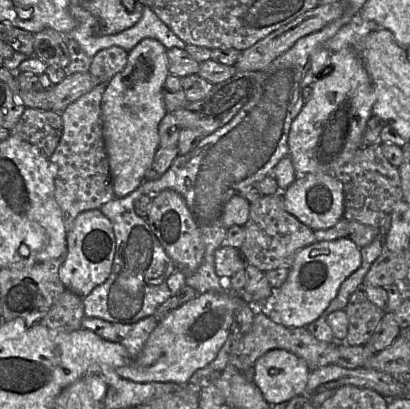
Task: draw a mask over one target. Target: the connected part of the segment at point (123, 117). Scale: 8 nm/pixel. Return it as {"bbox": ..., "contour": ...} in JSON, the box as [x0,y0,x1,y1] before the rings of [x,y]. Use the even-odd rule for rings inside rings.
{"bbox":[101,39,169,197],"contour":[[[143,39],[130,52],[124,69],[105,84],[101,100],[102,135],[116,197],[125,197],[146,179],[155,153],[160,147],[158,126],[168,112],[163,99],[163,85],[169,73],[167,49],[154,39]]]}

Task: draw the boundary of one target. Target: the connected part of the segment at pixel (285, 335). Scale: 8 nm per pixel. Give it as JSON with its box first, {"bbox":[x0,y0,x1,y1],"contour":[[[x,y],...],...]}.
{"bbox":[230,312,339,372],"contour":[[[263,312],[255,315],[250,331],[231,345],[230,364],[240,372],[252,369],[262,355],[273,349],[284,349],[295,353],[305,361],[310,370],[333,364],[337,359],[339,342],[317,340],[305,327],[286,327],[272,321]]]}

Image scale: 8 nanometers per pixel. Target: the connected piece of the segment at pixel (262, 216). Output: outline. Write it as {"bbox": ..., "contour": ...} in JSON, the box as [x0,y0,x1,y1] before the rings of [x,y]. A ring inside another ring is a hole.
{"bbox":[239,193,318,272],"contour":[[[281,193],[263,195],[251,203],[249,218],[244,225],[244,230],[245,239],[239,251],[247,263],[263,272],[277,268],[290,269],[299,250],[318,242],[314,231],[287,211]]]}

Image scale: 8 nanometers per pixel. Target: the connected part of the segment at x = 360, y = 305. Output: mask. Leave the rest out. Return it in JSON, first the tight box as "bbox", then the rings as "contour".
{"bbox":[344,289,385,346],"contour":[[[363,289],[349,297],[344,311],[348,317],[348,333],[344,342],[351,346],[367,344],[385,312],[369,301]]]}

